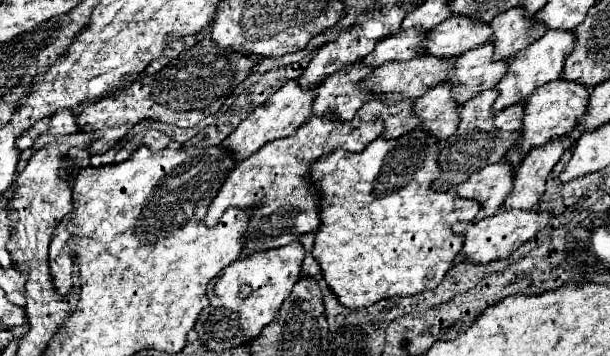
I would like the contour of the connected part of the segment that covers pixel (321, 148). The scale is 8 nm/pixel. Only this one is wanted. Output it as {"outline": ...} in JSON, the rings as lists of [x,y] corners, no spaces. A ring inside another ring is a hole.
{"outline":[[[313,115],[307,123],[303,123],[303,127],[299,127],[299,131],[295,131],[295,135],[289,135],[289,139],[275,139],[263,145],[263,149],[253,153],[249,159],[239,163],[225,179],[215,201],[209,205],[205,223],[213,227],[217,225],[225,209],[251,207],[257,203],[259,209],[253,213],[249,227],[245,231],[243,249],[247,253],[281,247],[291,243],[291,239],[297,239],[303,233],[317,231],[319,193],[315,191],[315,187],[311,187],[311,183],[307,183],[307,167],[311,167],[311,161],[335,149],[363,151],[381,133],[383,133],[383,123],[359,123],[359,127],[353,127],[351,121],[339,121],[327,115],[325,117]]]}

